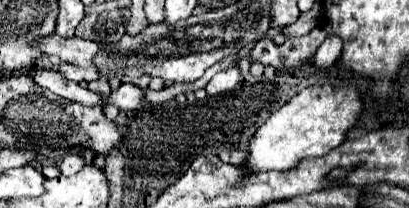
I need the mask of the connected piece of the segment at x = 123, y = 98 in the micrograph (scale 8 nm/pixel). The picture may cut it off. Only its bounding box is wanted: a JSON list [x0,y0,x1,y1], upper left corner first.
[107,83,147,111]

